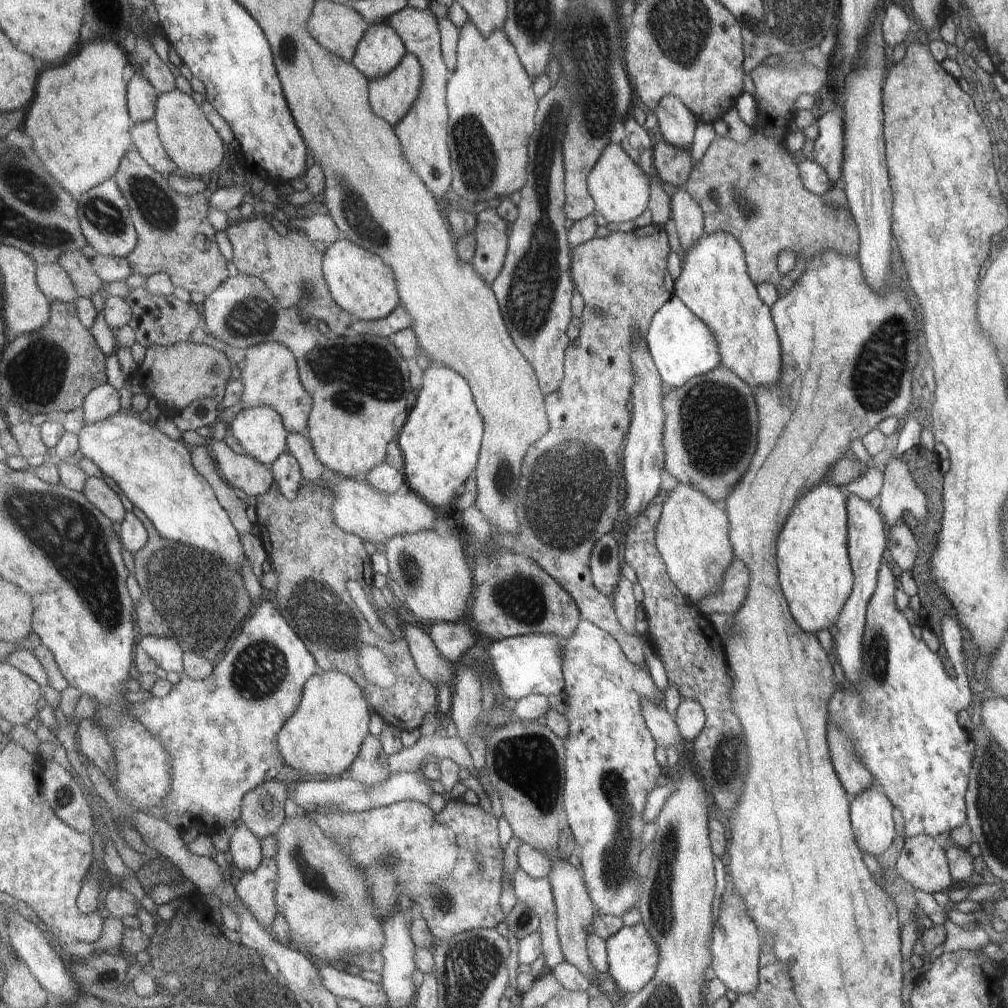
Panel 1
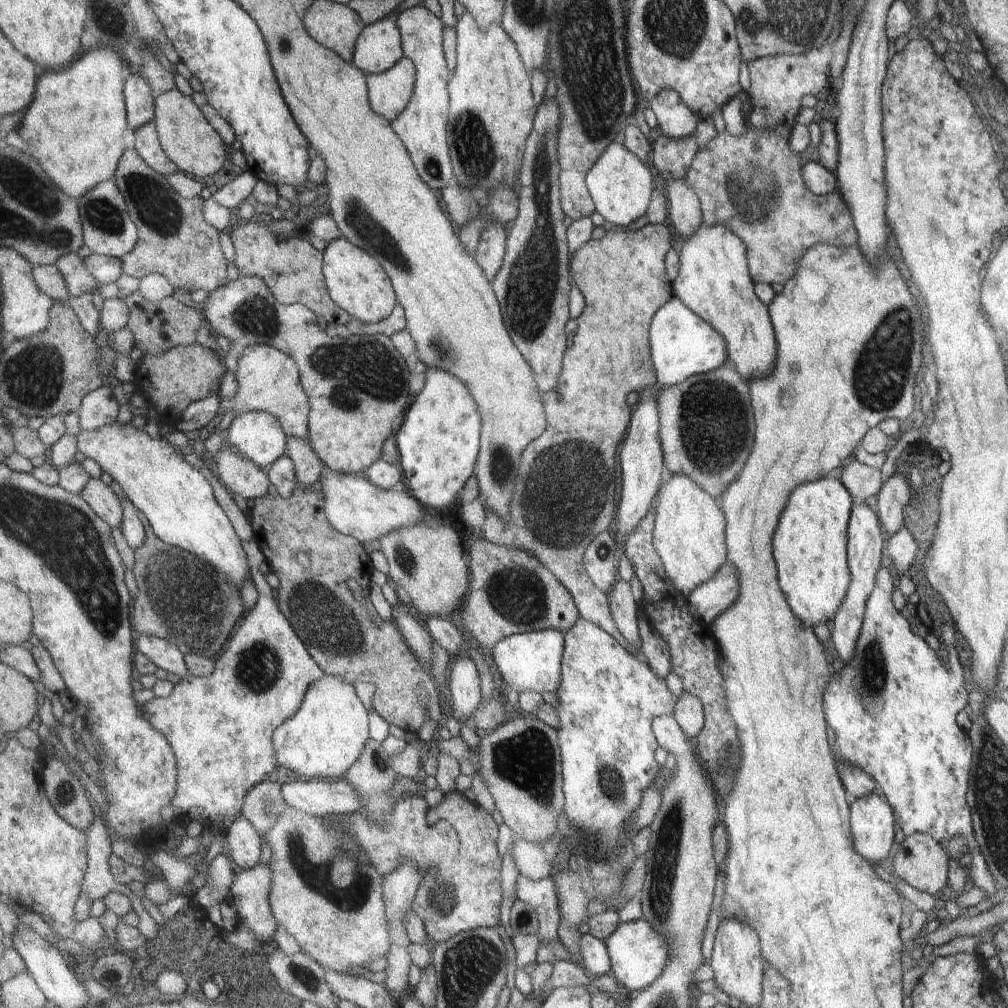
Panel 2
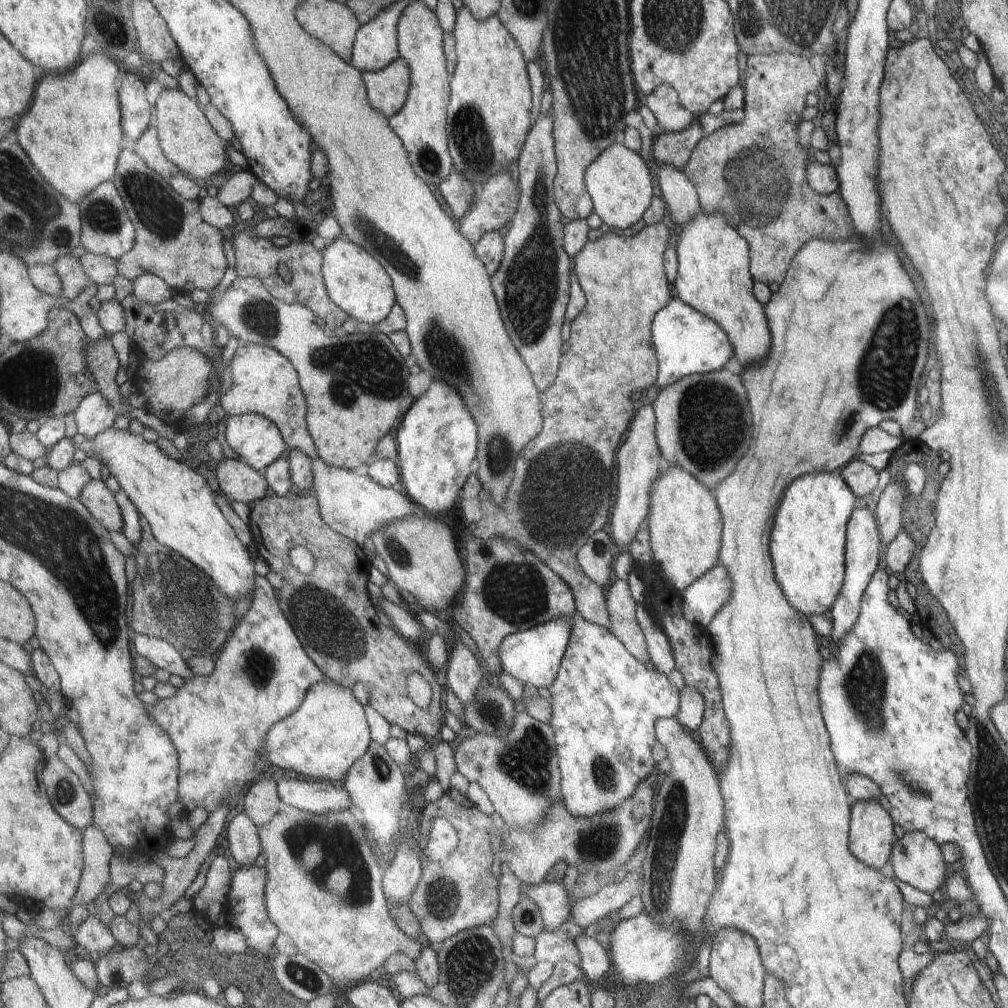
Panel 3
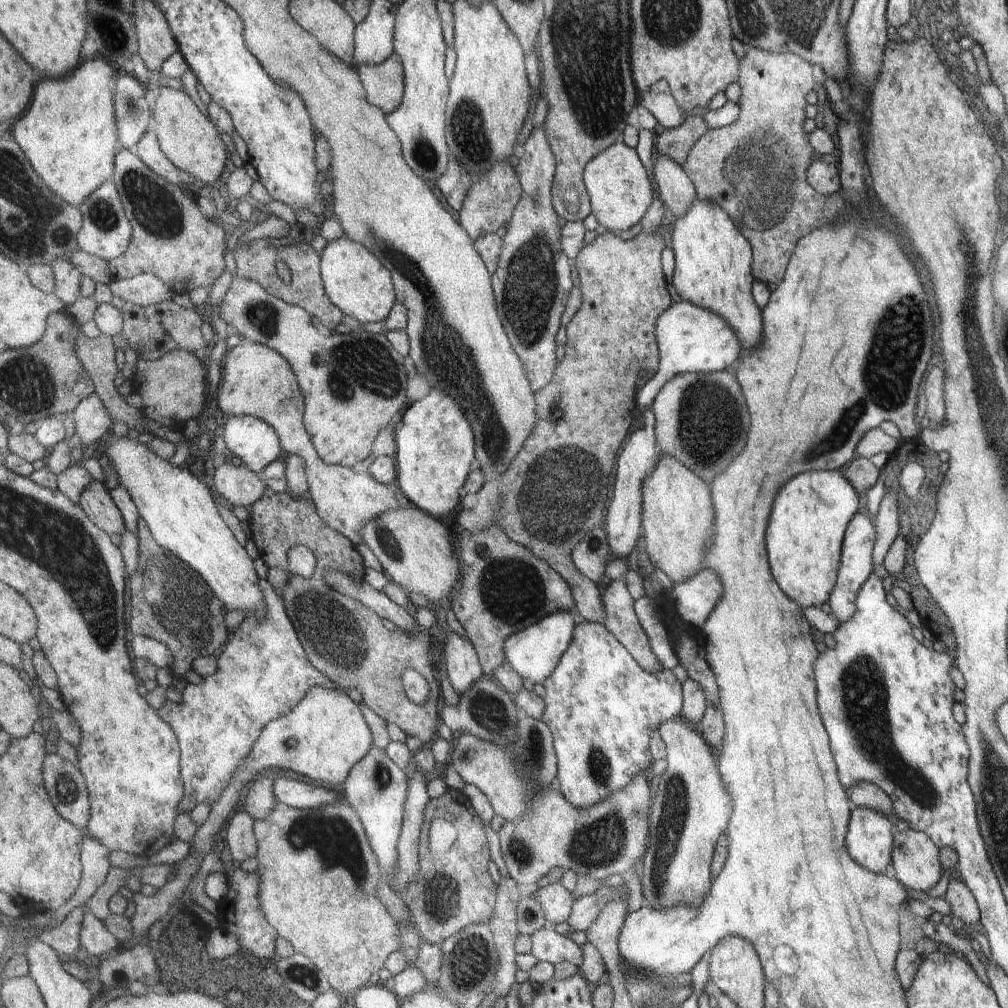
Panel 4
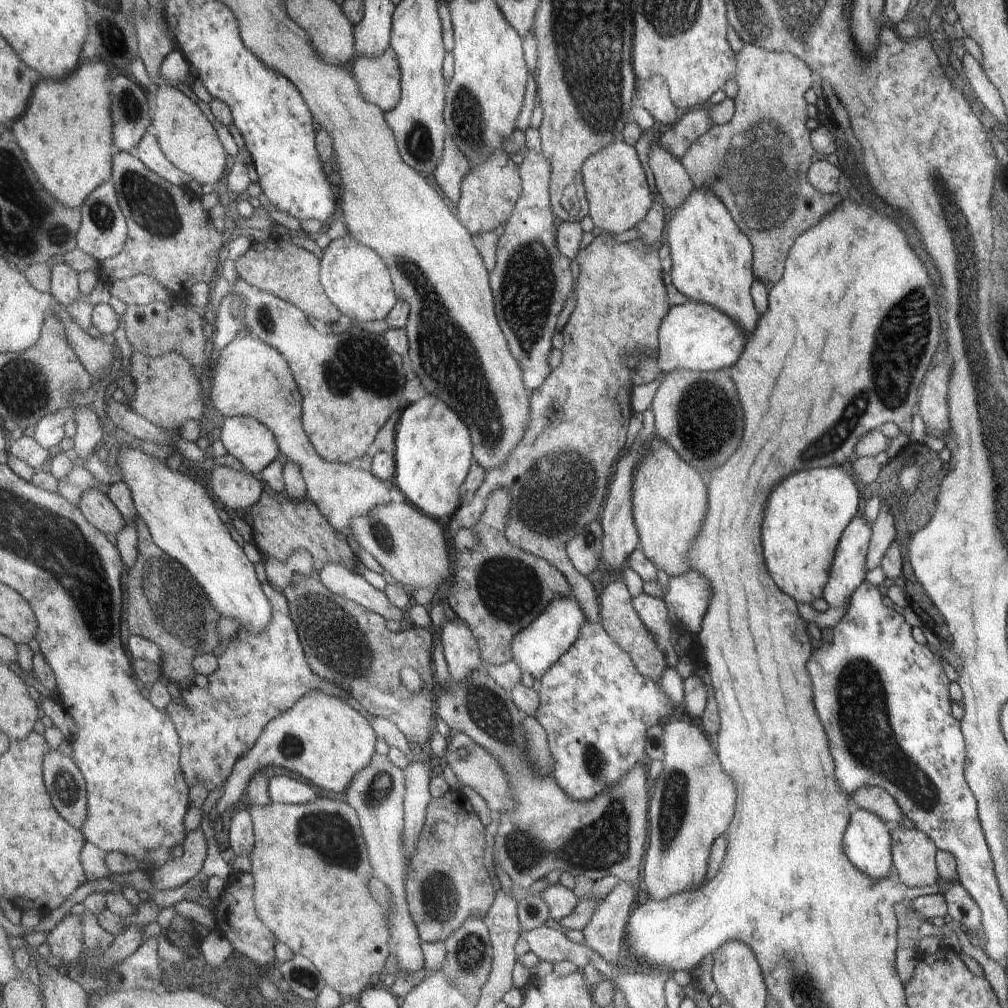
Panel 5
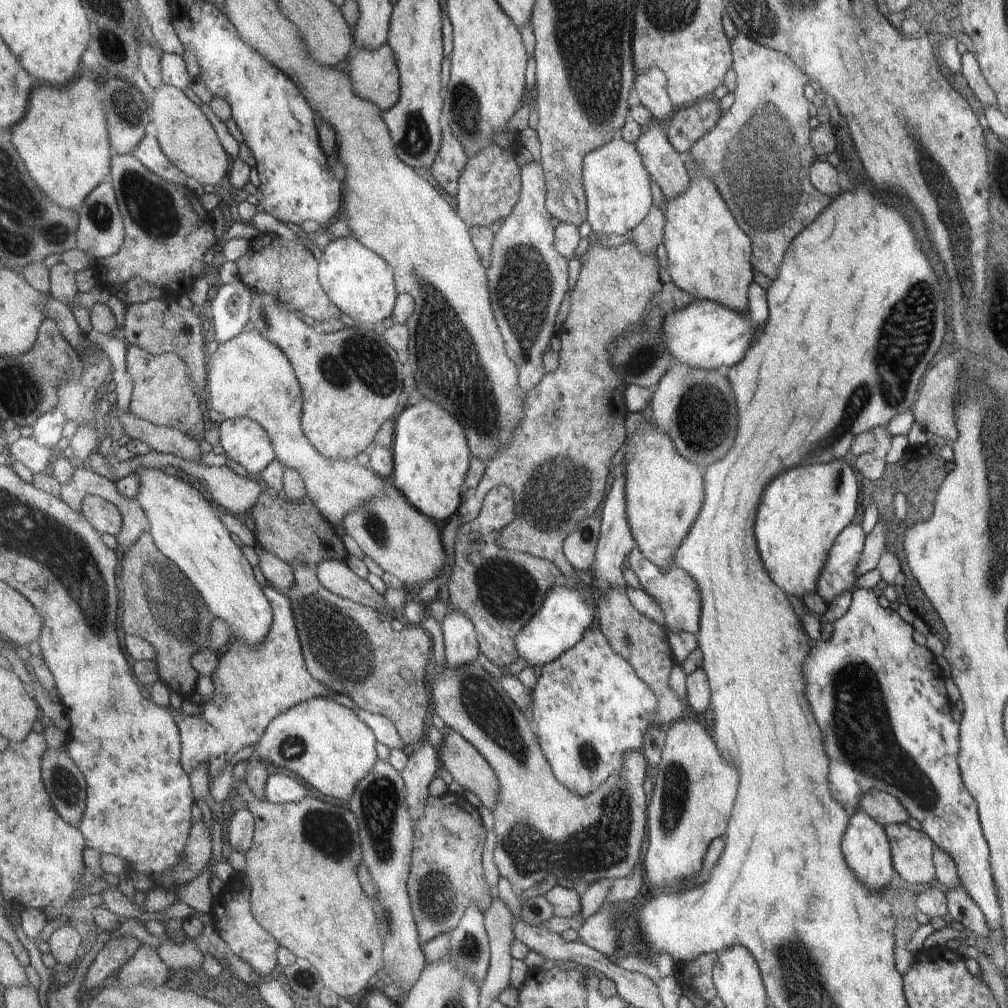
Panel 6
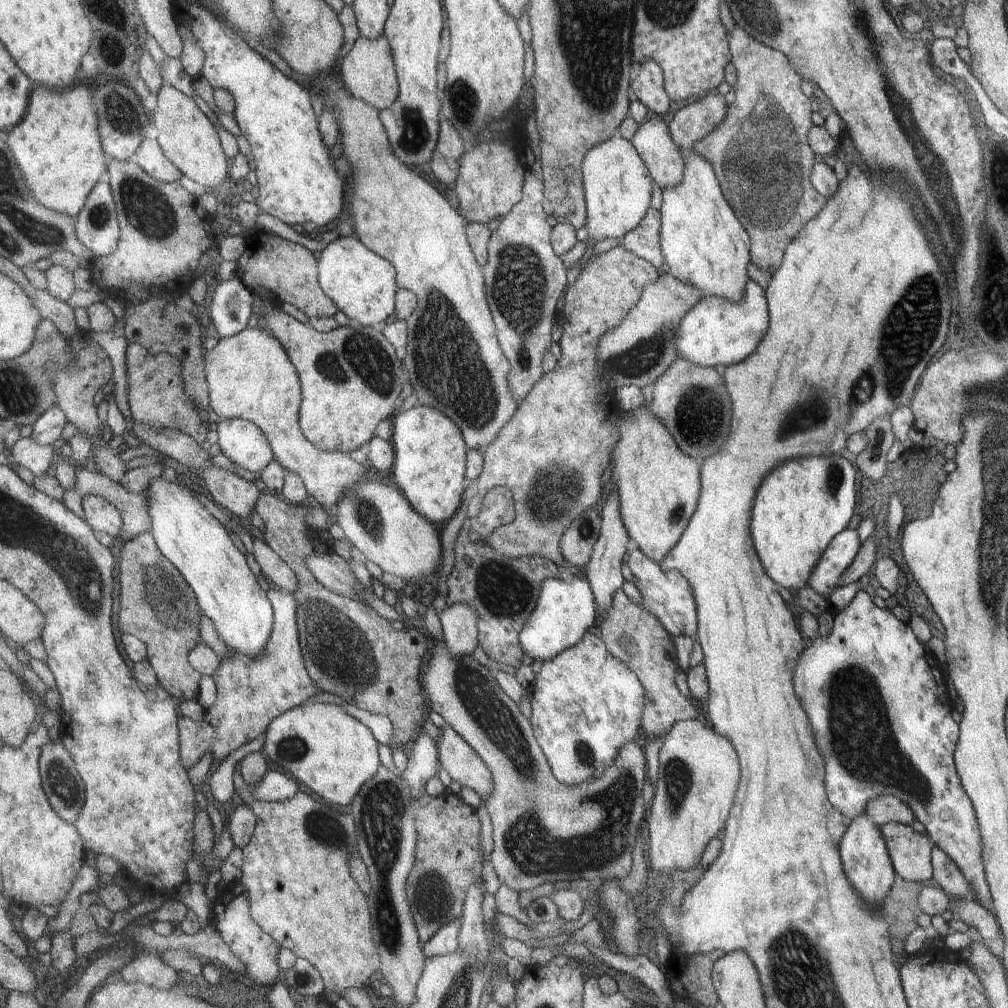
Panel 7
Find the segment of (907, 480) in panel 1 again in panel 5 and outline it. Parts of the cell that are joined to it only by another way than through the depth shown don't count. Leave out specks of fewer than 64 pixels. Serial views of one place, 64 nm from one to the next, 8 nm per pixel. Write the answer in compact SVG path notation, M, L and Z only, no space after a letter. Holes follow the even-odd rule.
M887 506L878 509L875 520L870 524L871 534L866 552L866 570L879 566L886 548L893 542L895 528L893 528L893 516L889 514Z

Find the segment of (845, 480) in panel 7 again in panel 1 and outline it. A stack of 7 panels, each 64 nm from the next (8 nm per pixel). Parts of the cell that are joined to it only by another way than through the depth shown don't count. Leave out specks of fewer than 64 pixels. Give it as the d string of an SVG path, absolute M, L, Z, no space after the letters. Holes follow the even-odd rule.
M821 482L802 493L789 511L782 529L775 539L775 562L781 592L793 620L803 632L814 634L819 630L832 632L844 602L851 594L853 575L849 564L846 535L846 491L837 485Z

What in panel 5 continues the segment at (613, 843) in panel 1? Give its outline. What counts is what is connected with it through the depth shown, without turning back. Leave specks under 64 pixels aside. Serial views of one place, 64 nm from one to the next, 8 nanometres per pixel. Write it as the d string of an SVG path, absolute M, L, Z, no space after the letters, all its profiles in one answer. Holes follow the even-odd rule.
M585 621L583 627L581 627L579 638L575 641L575 644L555 666L552 666L544 677L540 680L540 707L535 717L545 727L548 732L548 740L550 742L550 749L554 754L556 760L556 770L554 776L560 787L573 799L579 802L592 801L595 797L599 797L605 789L611 788L613 785L619 785L637 765L646 765L649 761L647 750L648 732L650 728L665 724L677 717L676 709L682 711L684 700L686 697L684 691L684 680L681 676L675 672L673 667L667 668L663 673L663 679L658 683L655 679L649 678L647 675L641 674L641 671L637 668L637 665L633 662L633 659L629 654L614 641L612 636L605 630L605 627L601 622Z

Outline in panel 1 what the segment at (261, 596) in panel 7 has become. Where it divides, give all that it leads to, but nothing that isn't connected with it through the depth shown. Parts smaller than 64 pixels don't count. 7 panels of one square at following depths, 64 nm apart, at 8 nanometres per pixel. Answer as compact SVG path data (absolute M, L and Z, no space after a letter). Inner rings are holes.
M132 408L127 412L118 412L105 420L89 423L83 427L80 438L80 451L82 454L90 458L93 462L97 463L97 466L101 467L104 475L111 477L114 482L121 488L122 492L127 496L128 500L134 505L135 510L141 509L143 512L143 516L148 516L152 518L153 524L157 527L157 530L169 540L185 542L185 544L193 544L193 546L197 546L197 548L207 551L209 554L215 555L219 557L222 561L225 561L228 565L237 567L240 572L242 572L241 565L243 564L243 560L245 560L246 554L241 542L240 532L233 526L231 519L229 518L229 514L217 498L215 489L207 482L207 479L196 469L196 465L191 462L191 447L184 443L183 441L173 440L173 438L169 438L167 434L164 434L157 428L156 425L150 424L149 421L145 422L139 418L137 415L137 411Z

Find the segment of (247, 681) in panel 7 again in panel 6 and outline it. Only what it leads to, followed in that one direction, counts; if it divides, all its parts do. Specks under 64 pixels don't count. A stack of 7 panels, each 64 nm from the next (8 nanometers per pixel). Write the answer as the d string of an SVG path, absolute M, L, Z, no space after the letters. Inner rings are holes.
M269 584L263 589L274 612L268 637L257 647L233 640L220 654L219 668L212 676L214 697L207 701L201 693L195 692L188 698L200 706L199 714L177 712L169 707L181 729L181 766L187 774L193 774L199 766L205 764L207 780L213 782L223 774L237 752L258 744L276 716L310 698L327 697L335 693L324 682L317 680L308 669L291 599L285 592ZM247 700L251 704L265 706L251 706Z

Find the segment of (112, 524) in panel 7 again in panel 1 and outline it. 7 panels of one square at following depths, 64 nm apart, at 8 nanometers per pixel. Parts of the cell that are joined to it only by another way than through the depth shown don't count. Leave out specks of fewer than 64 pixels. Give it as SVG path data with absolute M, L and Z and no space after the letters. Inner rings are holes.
M88 477L82 493L113 522L121 524L125 520L128 511L103 477Z

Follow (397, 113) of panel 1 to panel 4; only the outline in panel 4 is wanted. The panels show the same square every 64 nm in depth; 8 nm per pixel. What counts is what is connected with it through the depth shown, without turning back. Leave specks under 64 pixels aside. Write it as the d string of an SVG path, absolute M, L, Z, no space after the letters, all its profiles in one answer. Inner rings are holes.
M396 52L383 64L356 67L368 92L368 101L390 115L400 108L406 91L406 72Z

